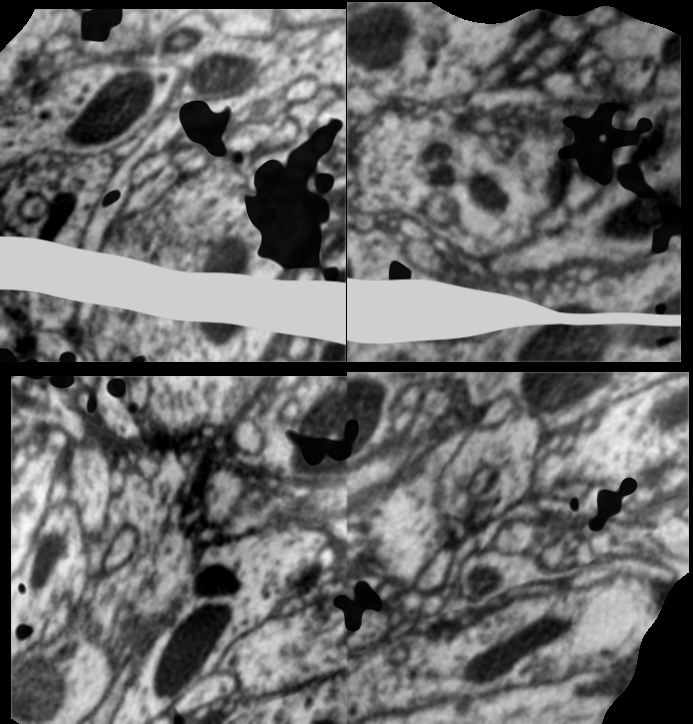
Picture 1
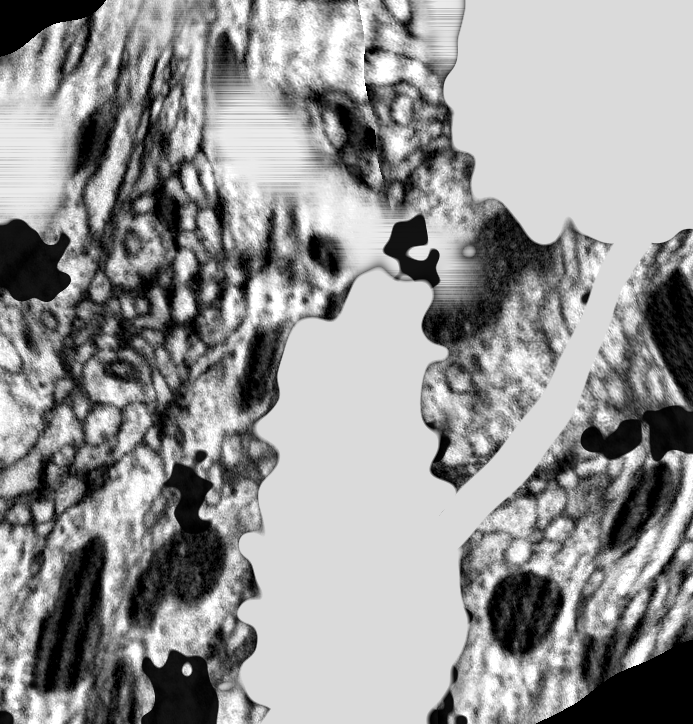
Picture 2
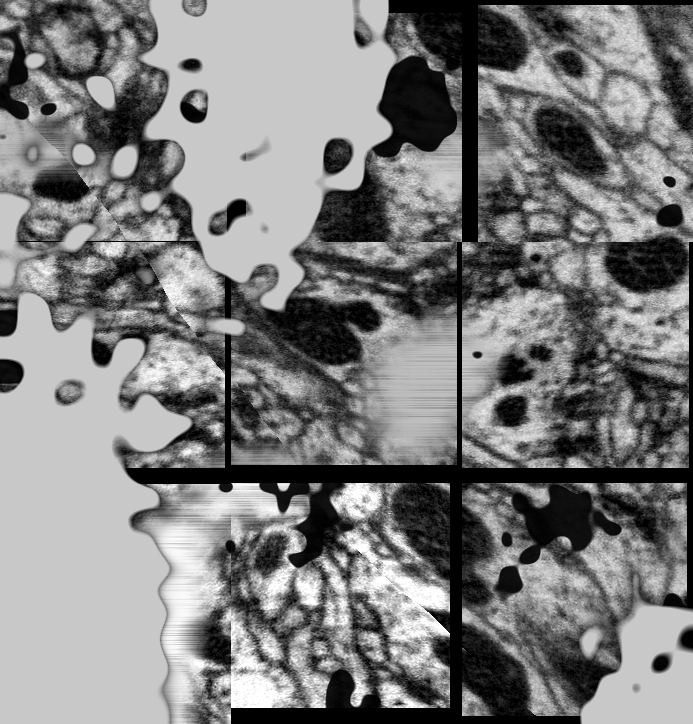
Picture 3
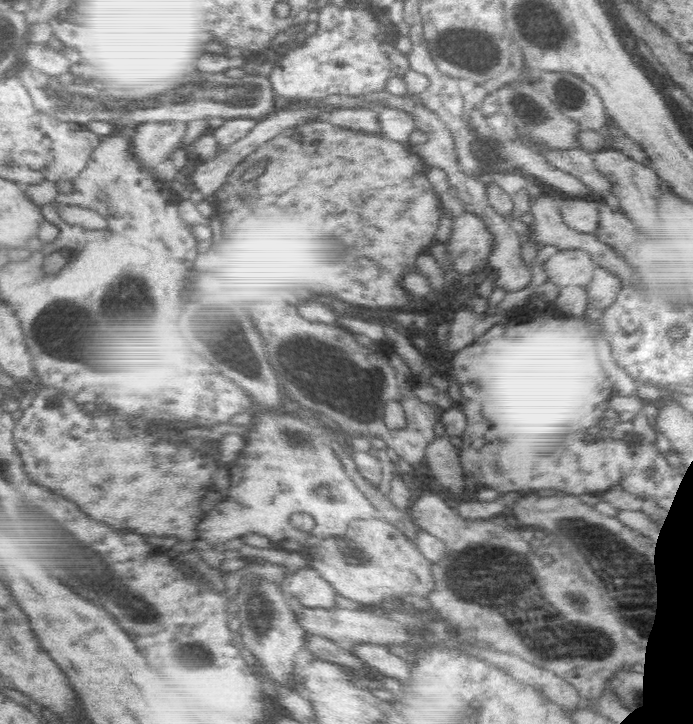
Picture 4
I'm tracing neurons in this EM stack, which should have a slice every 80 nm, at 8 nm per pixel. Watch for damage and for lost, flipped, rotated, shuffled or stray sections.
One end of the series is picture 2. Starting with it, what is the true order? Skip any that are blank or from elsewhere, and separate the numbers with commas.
2, 3, 1, 4

